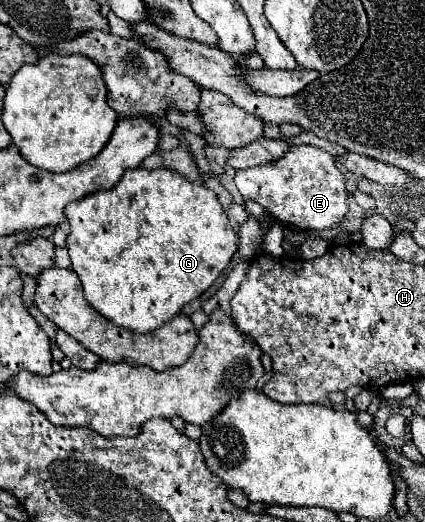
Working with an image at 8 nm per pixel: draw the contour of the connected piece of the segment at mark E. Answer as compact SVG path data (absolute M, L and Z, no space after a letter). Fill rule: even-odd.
M311 145L291 147L281 159L255 165L251 169L239 169L235 173L235 185L243 199L259 203L275 221L285 223L297 231L331 231L349 211L345 189L345 177L335 165L335 157Z

